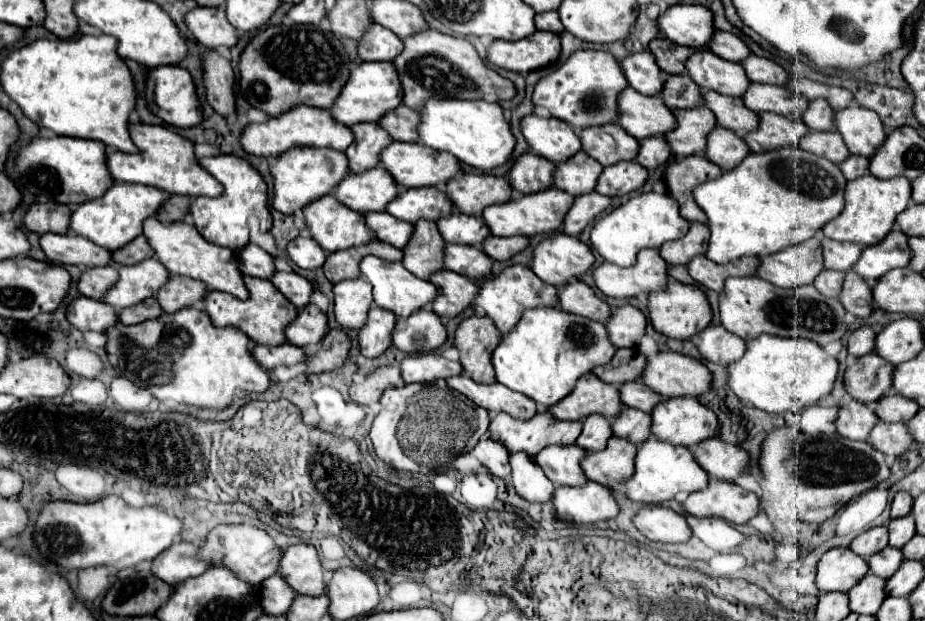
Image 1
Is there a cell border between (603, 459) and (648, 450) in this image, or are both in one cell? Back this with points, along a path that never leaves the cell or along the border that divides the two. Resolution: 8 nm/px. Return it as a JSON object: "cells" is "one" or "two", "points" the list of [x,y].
{"cells":"two","points":[[620,486],[621,481],[627,480],[634,473],[637,445]]}

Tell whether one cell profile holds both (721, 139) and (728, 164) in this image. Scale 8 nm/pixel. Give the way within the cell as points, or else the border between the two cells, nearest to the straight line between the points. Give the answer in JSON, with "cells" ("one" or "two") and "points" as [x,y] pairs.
{"cells":"one","points":[[723,162]]}

